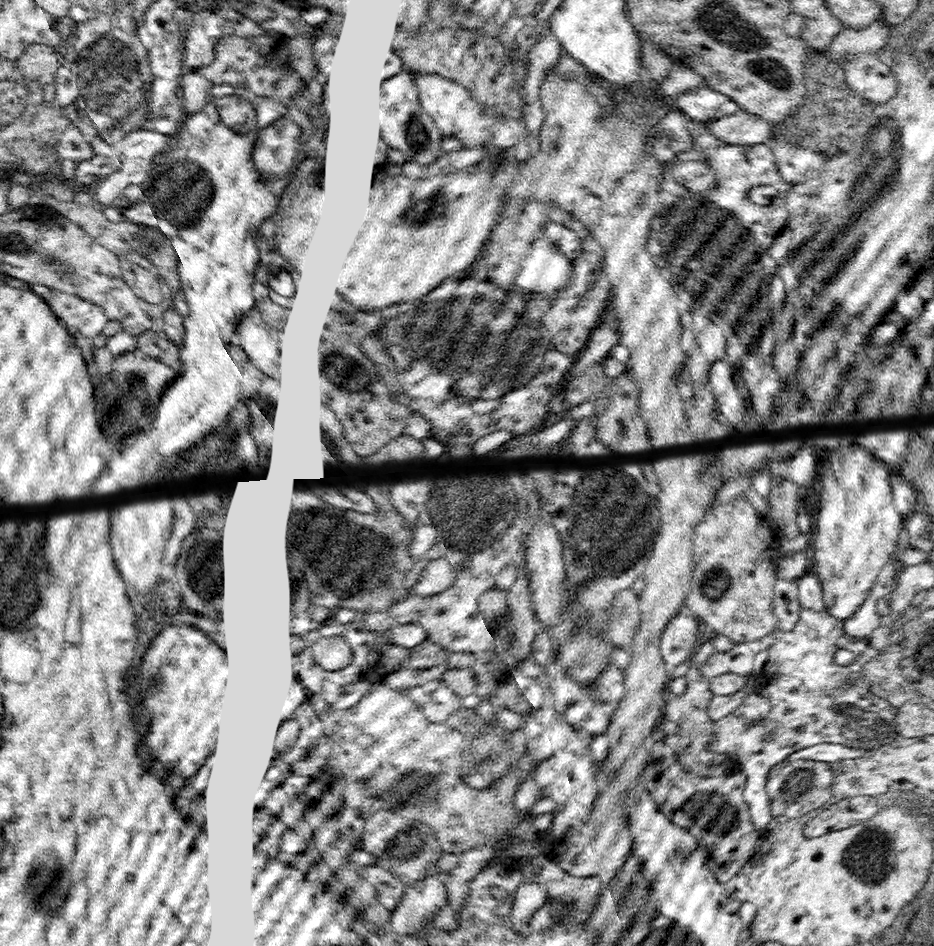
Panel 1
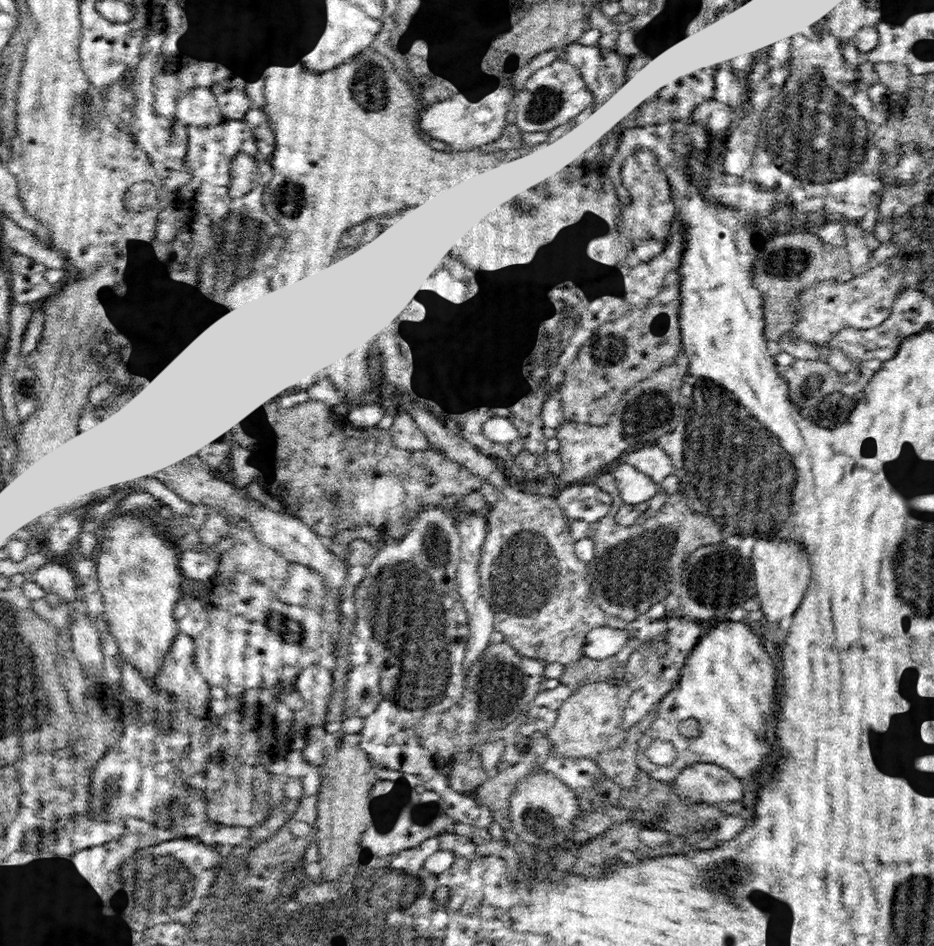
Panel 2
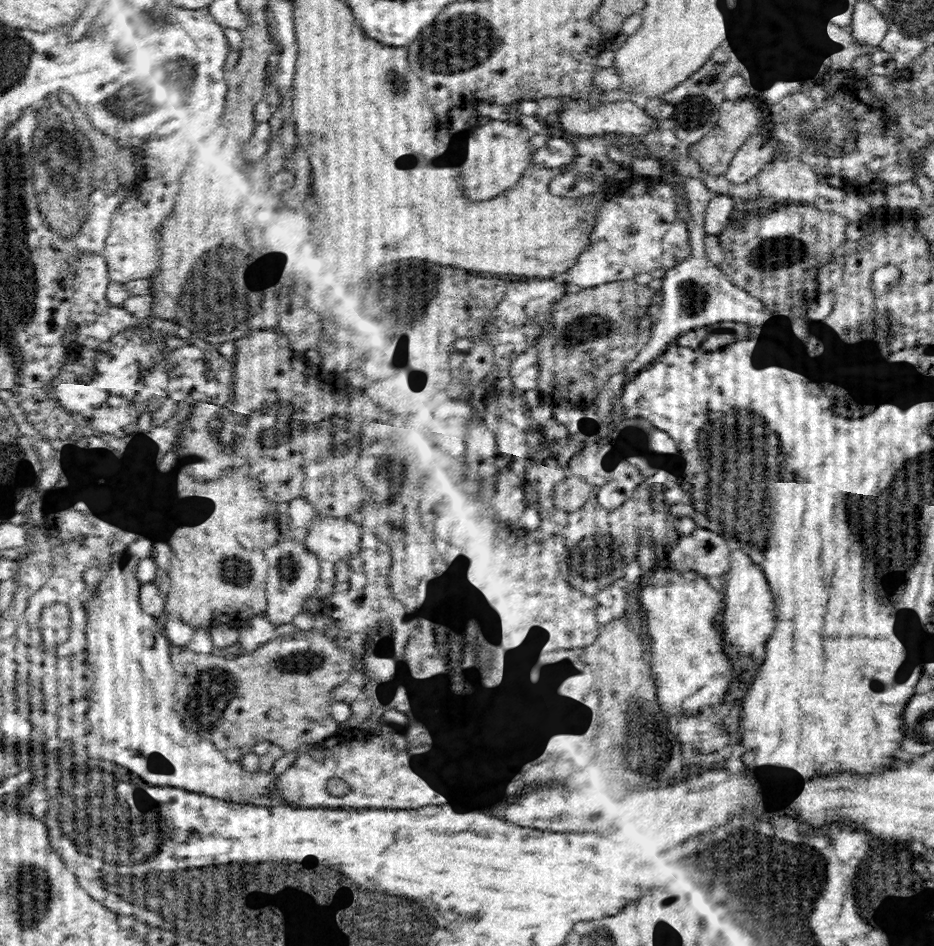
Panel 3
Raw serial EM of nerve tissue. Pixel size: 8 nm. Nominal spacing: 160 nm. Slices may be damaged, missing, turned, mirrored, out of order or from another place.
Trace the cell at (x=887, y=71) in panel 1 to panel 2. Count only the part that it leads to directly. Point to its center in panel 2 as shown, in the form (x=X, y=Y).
(x=108, y=50)

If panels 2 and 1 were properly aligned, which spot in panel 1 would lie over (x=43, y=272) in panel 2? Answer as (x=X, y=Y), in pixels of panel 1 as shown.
(x=906, y=297)

